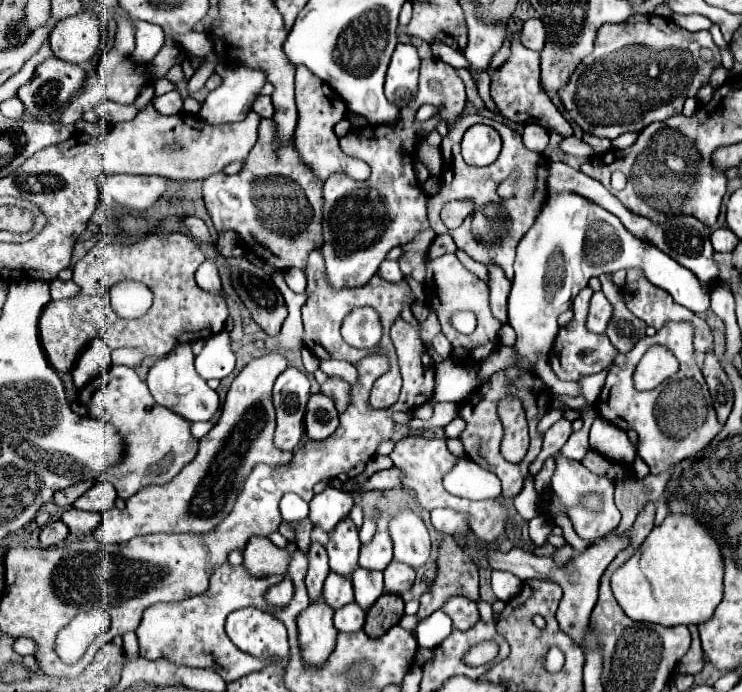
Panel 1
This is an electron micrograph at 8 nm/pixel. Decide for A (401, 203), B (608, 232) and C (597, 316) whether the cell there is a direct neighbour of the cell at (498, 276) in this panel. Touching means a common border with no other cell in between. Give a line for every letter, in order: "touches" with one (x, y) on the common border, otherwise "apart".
A: apart
B: touches (507, 302)
C: apart

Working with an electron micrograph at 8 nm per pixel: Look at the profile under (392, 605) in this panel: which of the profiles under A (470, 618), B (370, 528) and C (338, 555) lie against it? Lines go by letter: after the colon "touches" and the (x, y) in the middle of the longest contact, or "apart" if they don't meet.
A: apart
B: apart
C: apart

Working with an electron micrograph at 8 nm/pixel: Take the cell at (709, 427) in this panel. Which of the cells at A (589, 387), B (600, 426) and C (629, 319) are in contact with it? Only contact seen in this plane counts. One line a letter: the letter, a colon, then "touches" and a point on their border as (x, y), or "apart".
A: touches (601, 388)
B: touches (611, 422)
C: touches (631, 348)

